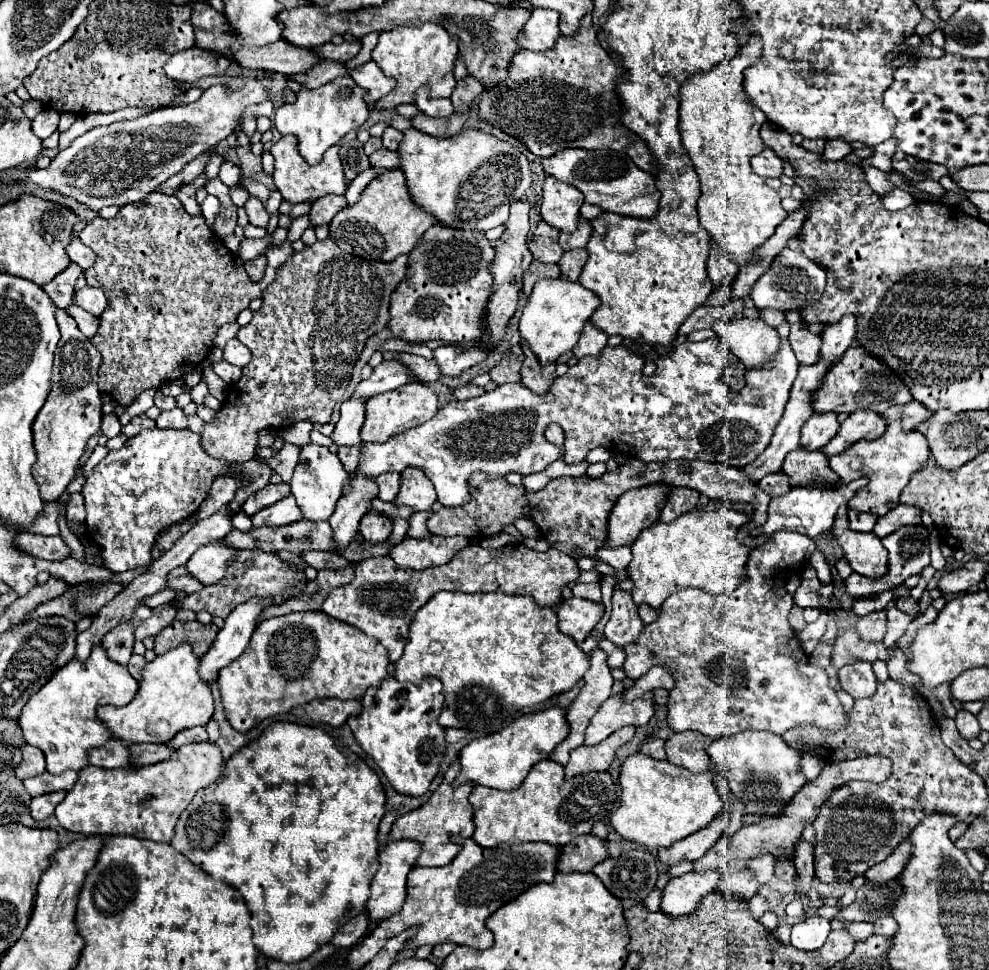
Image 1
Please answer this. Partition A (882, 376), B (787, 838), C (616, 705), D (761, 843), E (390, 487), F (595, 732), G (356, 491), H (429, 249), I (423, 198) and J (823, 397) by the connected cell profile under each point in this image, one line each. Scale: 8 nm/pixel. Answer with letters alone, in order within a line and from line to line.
A J
B D
C F
E
G
H
I

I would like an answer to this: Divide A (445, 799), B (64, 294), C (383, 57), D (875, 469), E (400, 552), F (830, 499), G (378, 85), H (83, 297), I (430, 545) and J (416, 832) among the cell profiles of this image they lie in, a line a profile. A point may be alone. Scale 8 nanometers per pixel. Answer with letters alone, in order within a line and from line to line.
A J
B
C
D
E I
F
G
H

